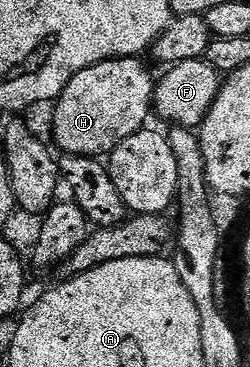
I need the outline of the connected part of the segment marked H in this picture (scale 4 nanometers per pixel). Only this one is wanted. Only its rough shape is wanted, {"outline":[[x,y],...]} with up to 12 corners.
{"outline":[[141,59],[80,70],[57,97],[63,153],[102,158],[147,127]]}

